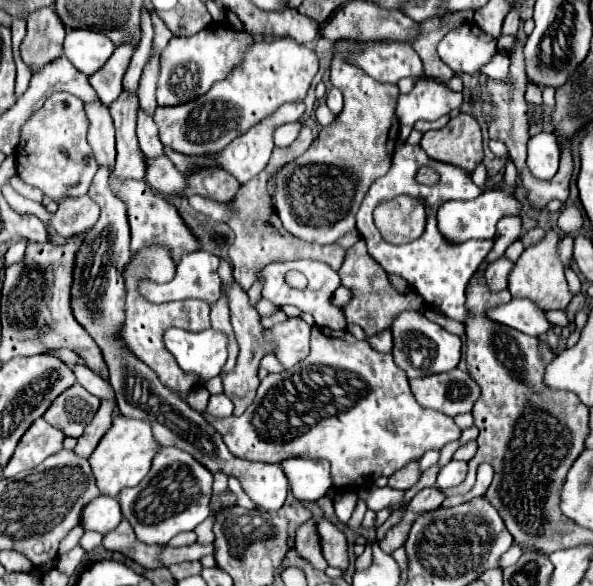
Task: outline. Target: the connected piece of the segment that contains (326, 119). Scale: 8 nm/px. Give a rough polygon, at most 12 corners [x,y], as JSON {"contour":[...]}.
{"contour":[[324,101],[316,107],[316,119],[320,125],[328,125],[336,115],[326,107]]}

